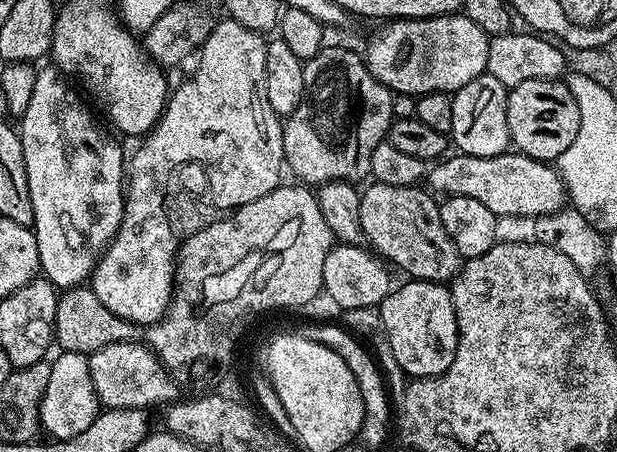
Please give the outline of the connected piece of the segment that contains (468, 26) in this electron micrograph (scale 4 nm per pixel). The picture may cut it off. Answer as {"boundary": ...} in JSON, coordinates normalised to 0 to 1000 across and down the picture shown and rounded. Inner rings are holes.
{"boundary":[[[749,31],[692,35],[676,44],[632,44],[611,62],[616,64],[596,88],[596,108],[588,108],[587,131],[605,173],[634,195],[637,206],[673,215],[687,204],[736,208],[749,190],[755,190],[755,181],[768,181],[768,173],[789,162],[794,84],[784,73],[781,58],[762,49],[762,40]]]}

